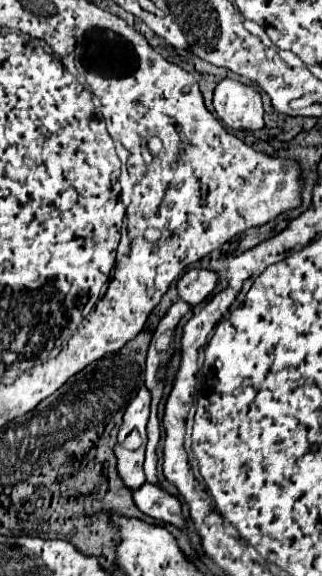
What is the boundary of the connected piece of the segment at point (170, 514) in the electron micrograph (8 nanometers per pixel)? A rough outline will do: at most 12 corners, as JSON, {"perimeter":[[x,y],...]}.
{"perimeter":[[153,484],[133,492],[137,508],[185,530],[181,502]]}

